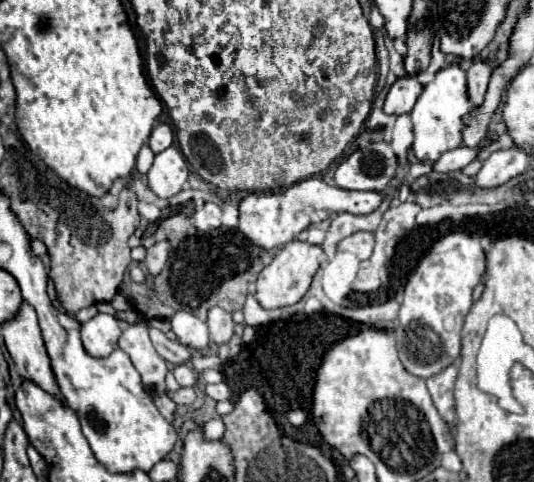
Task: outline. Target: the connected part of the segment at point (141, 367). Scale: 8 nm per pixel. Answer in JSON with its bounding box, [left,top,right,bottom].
[119,323,169,391]

